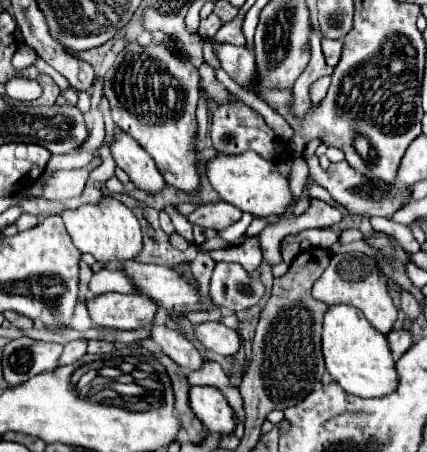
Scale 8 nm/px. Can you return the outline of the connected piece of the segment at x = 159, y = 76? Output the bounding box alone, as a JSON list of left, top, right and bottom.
[103,43,199,193]

